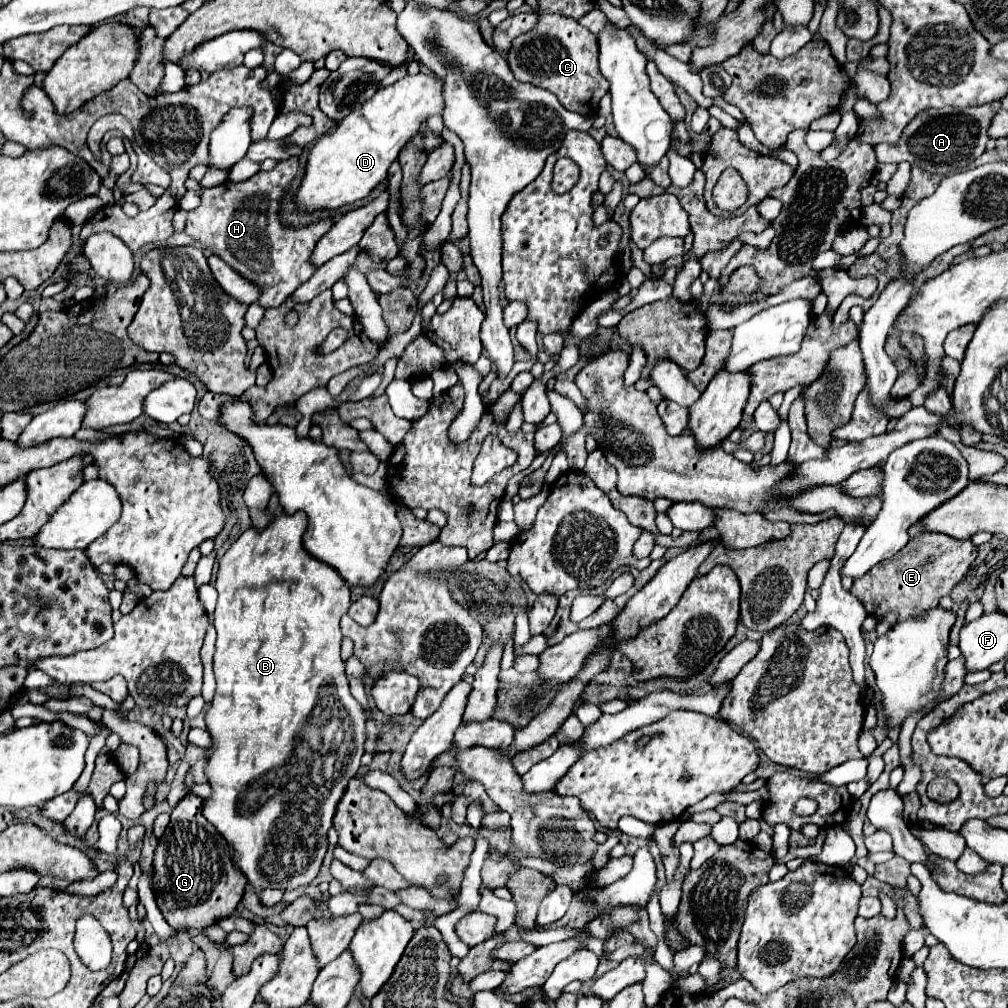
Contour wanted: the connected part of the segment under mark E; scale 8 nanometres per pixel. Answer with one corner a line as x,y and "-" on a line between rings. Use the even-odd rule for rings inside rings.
924,532
912,538
910,544
896,554
896,558
884,560
868,570
868,574
862,578
856,578
850,592
860,598
868,614
874,618
882,618
890,610
898,612
898,620
920,616
922,612
938,606
938,600
948,596
954,584
966,578
976,554
978,548
972,544
972,540
956,540
948,538
946,534

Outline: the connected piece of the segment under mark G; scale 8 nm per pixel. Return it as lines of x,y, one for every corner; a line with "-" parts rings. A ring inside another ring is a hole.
194,794
184,796
172,810
172,820
154,850
152,868
156,904
176,932
204,930
216,924
230,916
244,896
246,878
232,866
226,840
202,816
202,800

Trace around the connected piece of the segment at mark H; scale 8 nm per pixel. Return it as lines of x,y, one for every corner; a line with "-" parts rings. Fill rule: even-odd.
298,158
280,160
270,172
260,170
244,182
226,180
220,186
202,190
202,204
188,212
186,234
196,238
204,250
214,252
244,278
262,286
260,306
278,308
302,282
306,282
314,266
310,264
312,250
320,236
332,228
332,220
322,220
306,228
284,228
278,218
280,196
290,186
298,172
-
260,252
268,252
266,266
260,258
-
270,276
270,280
262,278

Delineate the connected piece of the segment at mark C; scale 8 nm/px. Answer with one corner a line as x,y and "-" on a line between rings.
538,12
538,22
528,34
514,38
508,54
508,66
516,80
540,86
560,100
560,104
582,116
596,116
598,104
604,94
608,94
608,80
598,68
598,42
596,36
580,26
572,18
560,14

